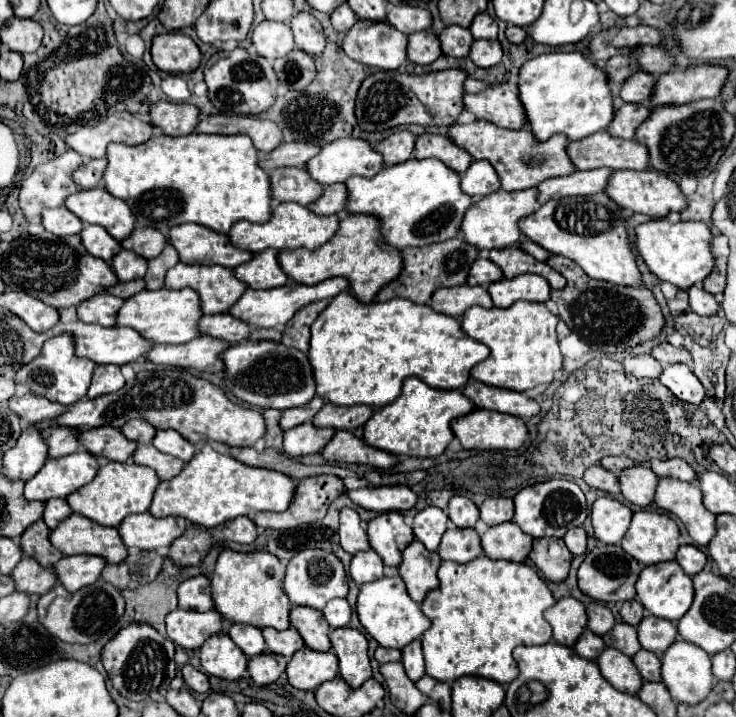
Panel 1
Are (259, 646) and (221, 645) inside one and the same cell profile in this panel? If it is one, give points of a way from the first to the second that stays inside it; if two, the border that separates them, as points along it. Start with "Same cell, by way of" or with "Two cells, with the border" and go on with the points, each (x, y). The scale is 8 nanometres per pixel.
Two cells, with the border (226, 632), (236, 643), (236, 646), (249, 657)

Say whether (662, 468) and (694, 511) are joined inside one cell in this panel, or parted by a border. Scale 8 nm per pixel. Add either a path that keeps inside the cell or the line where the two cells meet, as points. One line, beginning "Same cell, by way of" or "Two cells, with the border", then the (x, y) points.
Two cells, with the border (659, 479), (675, 478), (676, 480), (681, 480), (682, 482), (696, 482)

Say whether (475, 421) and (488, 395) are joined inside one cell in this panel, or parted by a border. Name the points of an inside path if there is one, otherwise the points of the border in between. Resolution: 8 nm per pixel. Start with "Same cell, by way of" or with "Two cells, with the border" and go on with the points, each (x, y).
Two cells, with the border (476, 409), (486, 409), (493, 410), (496, 412), (503, 412), (504, 414), (511, 414), (512, 416), (523, 418), (526, 421)

